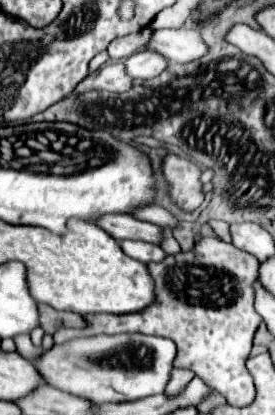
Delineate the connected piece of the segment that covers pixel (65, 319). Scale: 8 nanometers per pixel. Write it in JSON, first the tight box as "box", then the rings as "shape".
{"box":[39,304,85,334],"shape":[[[43,304],[43,308],[39,310],[39,326],[45,332],[53,334],[61,326],[81,328],[81,326],[85,326],[85,320],[83,320],[83,316],[79,316],[75,312],[59,312],[59,310],[53,310],[51,306]]]}

